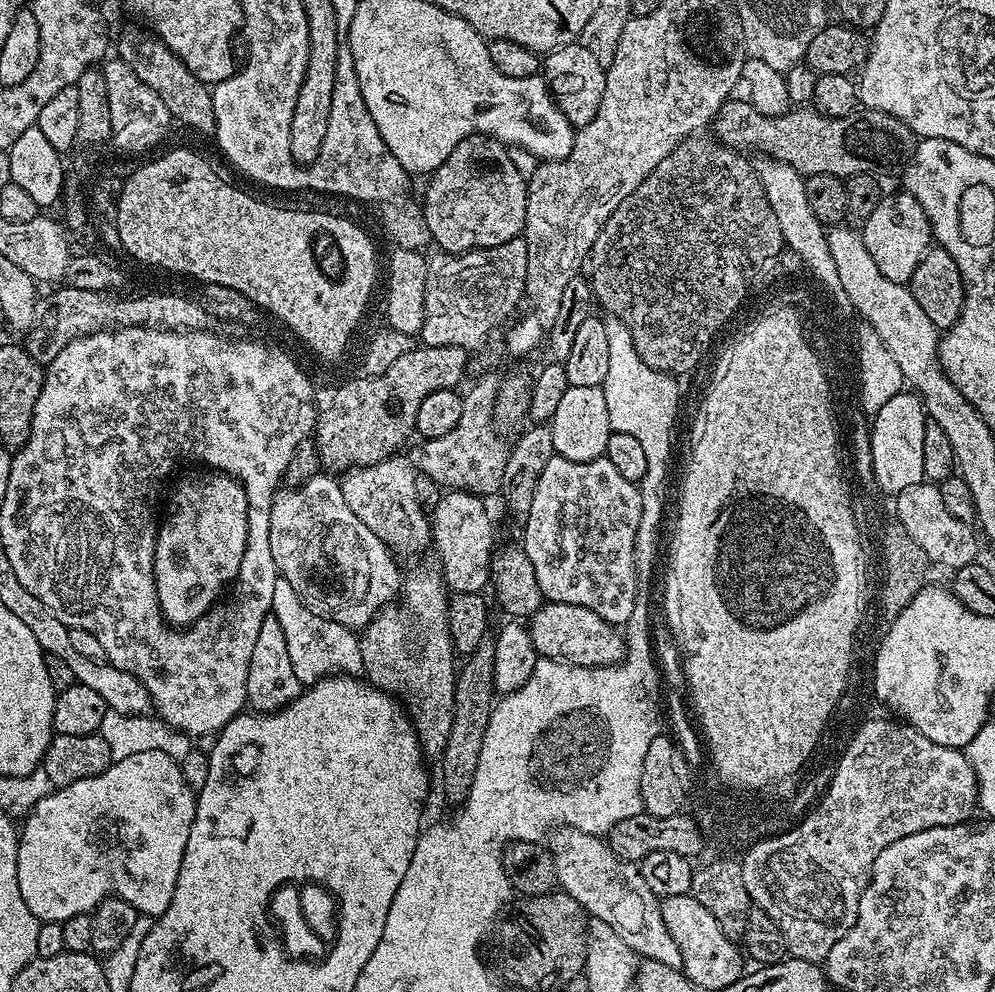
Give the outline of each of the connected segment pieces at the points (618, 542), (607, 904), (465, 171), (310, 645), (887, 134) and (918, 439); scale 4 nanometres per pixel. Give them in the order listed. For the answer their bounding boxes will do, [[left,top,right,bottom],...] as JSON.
[[522,454,642,626],[550,826,682,969],[422,136,528,254],[271,578,363,686],[714,98,918,178],[871,390,927,491]]

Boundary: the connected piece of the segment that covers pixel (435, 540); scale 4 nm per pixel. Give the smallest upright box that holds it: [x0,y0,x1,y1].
[430,490,494,593]

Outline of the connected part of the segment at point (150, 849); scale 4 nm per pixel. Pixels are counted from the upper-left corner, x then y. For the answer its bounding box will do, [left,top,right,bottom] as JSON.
[16,750,196,922]

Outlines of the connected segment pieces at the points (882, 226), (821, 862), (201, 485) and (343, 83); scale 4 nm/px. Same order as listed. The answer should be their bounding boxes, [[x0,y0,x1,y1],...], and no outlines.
[[862,190,933,285],[740,723,978,962],[156,470,248,624],[312,46,410,201]]

